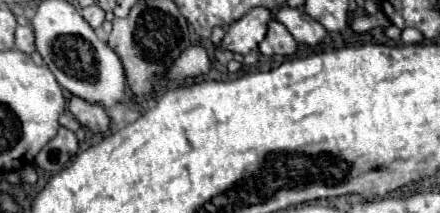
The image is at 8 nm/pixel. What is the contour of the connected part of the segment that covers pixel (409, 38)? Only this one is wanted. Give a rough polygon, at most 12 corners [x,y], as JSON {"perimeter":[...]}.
{"perimeter":[[416,28],[402,30],[402,44],[417,44],[424,37]]}

